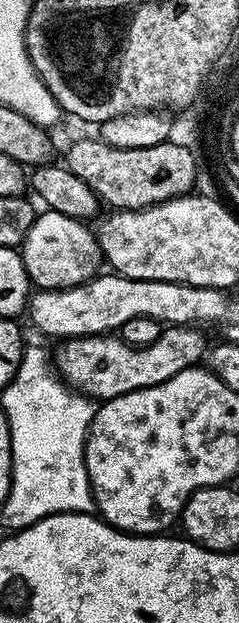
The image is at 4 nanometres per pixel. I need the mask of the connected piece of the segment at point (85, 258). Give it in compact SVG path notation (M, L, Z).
M45 209L37 213L22 243L24 267L33 287L65 290L96 277L102 266L100 246L96 243L95 233L84 226L87 225L81 219L62 216L62 212Z

